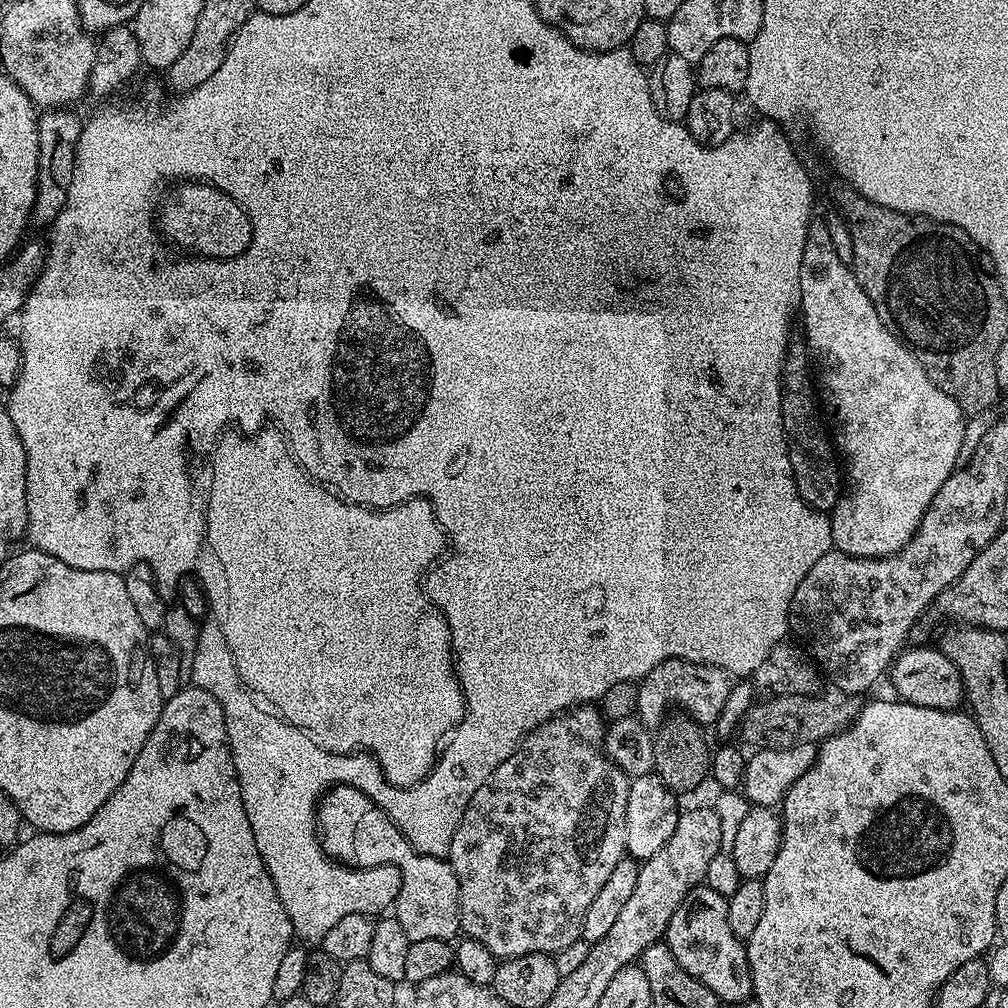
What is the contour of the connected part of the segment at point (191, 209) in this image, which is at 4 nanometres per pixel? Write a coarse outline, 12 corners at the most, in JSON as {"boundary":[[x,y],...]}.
{"boundary":[[177,183],[158,231],[181,253],[232,260],[252,241],[242,206]]}

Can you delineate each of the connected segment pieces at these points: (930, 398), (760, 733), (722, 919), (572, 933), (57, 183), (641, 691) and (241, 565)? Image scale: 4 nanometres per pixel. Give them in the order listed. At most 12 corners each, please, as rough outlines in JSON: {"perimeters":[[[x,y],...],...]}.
{"perimeters":[[[809,221],[798,312],[847,487],[835,551],[907,546],[966,414]],[[776,694],[744,714],[756,750],[819,745],[862,707],[859,695]],[[728,897],[682,898],[666,943],[725,1005],[753,999],[748,949]],[[591,703],[525,736],[458,822],[460,926],[581,939],[630,777]],[[39,113],[31,223],[50,226],[76,180],[81,117]],[[667,660],[639,681],[635,715],[673,709],[712,726],[732,685],[720,668]],[[212,452],[253,697],[412,788],[464,718],[426,498]]]}

